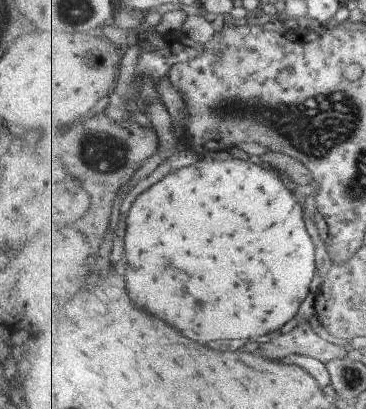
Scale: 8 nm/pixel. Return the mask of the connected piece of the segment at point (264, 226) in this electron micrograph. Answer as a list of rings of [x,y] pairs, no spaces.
[[[238,158],[232,160],[201,160],[192,165],[175,169],[175,172],[161,182],[157,182],[151,190],[143,192],[137,198],[137,204],[133,206],[133,212],[129,214],[129,228],[127,228],[127,276],[129,276],[129,292],[133,292],[133,298],[137,304],[145,306],[151,312],[157,312],[161,318],[175,324],[185,336],[197,340],[197,342],[213,342],[221,338],[257,338],[275,330],[285,331],[293,325],[303,300],[309,296],[311,280],[315,278],[315,242],[309,236],[305,212],[299,204],[293,190],[287,188],[283,178],[275,172],[275,169],[253,162],[246,162]]]

